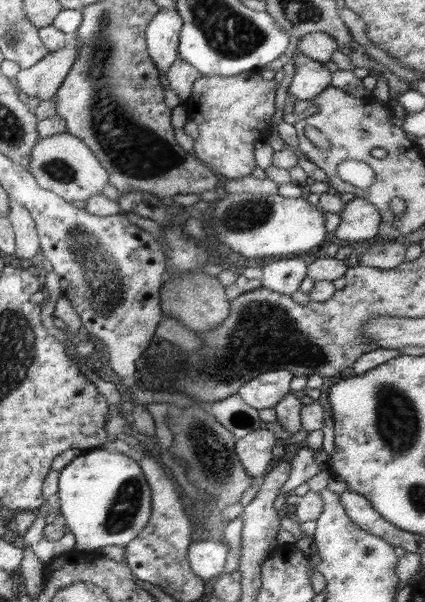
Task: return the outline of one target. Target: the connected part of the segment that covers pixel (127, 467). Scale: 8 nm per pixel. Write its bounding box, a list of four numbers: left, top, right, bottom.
[57,447,152,551]

